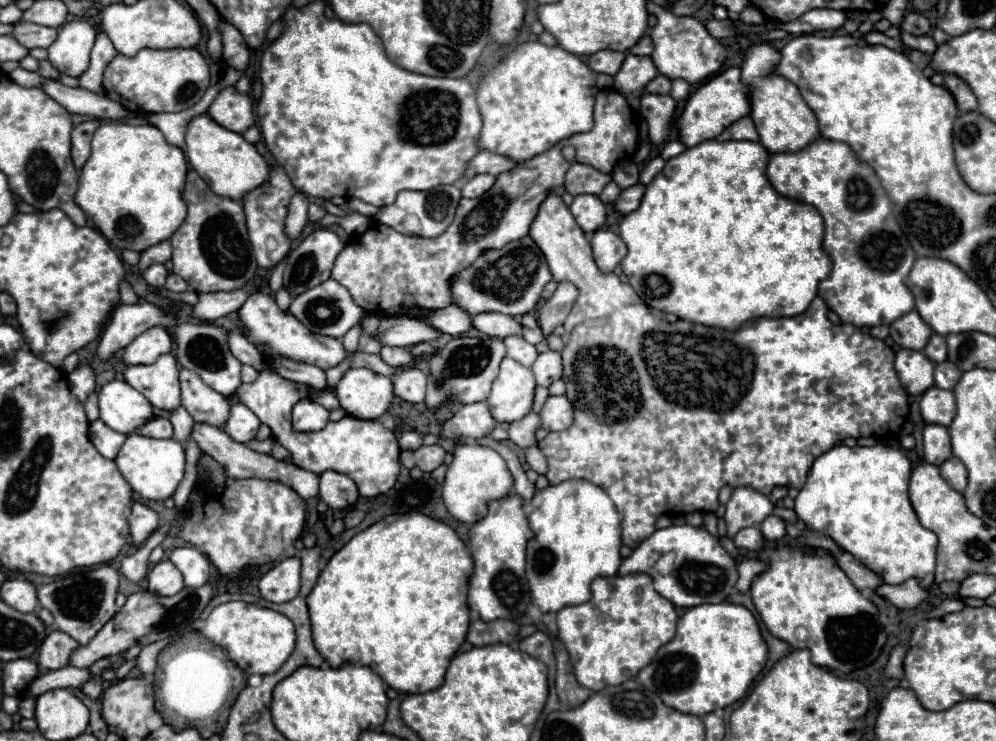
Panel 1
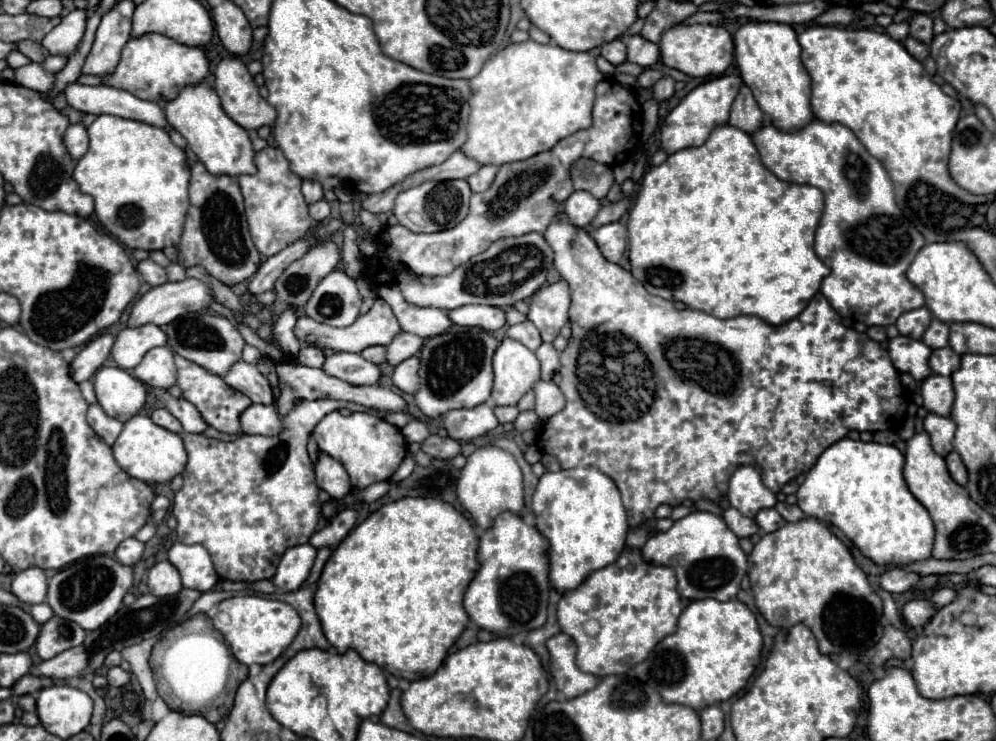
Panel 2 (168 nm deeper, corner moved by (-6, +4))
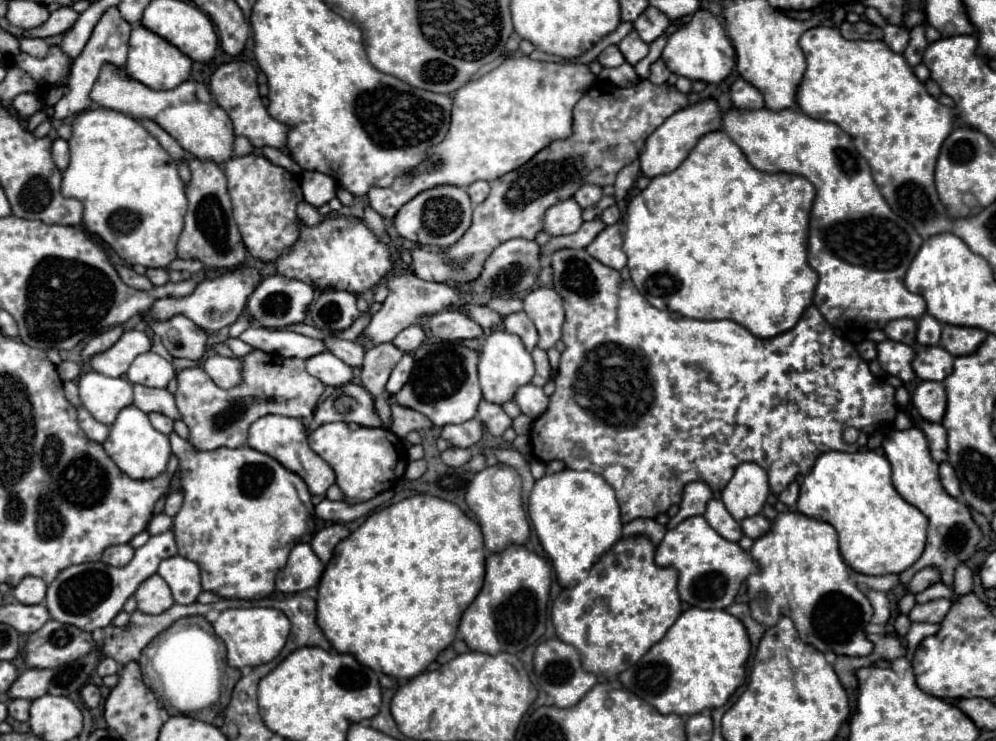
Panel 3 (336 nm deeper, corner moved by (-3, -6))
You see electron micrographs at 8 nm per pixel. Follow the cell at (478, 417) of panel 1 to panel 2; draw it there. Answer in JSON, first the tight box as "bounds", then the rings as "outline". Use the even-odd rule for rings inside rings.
{"bounds":[443,404,499,442],"outline":[[[479,404],[475,408],[467,408],[467,410],[449,410],[445,414],[443,424],[445,424],[449,438],[467,442],[467,440],[479,438],[479,436],[487,434],[489,430],[497,428],[499,420],[489,404]]]}

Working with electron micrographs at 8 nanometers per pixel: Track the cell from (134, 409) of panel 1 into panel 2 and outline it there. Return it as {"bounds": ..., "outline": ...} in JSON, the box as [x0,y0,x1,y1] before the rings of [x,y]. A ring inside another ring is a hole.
{"bounds":[95,368,147,422],"outline":[[[99,368],[95,378],[95,392],[107,416],[125,422],[133,418],[147,400],[147,388],[123,368]]]}

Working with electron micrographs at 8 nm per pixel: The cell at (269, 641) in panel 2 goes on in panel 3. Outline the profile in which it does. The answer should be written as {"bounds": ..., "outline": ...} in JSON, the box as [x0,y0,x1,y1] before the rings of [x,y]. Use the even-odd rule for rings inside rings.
{"bounds":[214,608,290,668],"outline":[[[230,608],[224,610],[214,622],[214,630],[226,644],[228,664],[234,668],[244,668],[260,666],[274,660],[286,644],[290,622],[284,612],[278,612],[274,608]]]}

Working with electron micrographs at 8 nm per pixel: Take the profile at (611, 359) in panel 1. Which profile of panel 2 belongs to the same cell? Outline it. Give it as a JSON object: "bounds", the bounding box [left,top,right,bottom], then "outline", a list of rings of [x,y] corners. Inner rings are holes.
{"bounds":[537,212,907,528],"outline":[[[565,212],[557,214],[549,228],[543,232],[547,244],[555,252],[555,268],[561,274],[563,280],[569,282],[571,288],[571,326],[573,326],[573,336],[569,338],[569,346],[561,352],[561,384],[559,388],[563,390],[567,398],[567,406],[549,418],[549,424],[545,424],[543,432],[539,434],[537,446],[545,454],[557,456],[561,468],[577,468],[577,466],[593,466],[601,470],[605,476],[609,476],[615,486],[619,488],[623,496],[623,504],[629,514],[629,526],[639,528],[643,524],[649,524],[655,520],[655,510],[662,504],[679,506],[683,500],[709,500],[709,502],[719,502],[721,496],[727,496],[727,484],[729,476],[741,468],[741,464],[757,464],[757,468],[762,470],[762,480],[771,492],[779,492],[781,486],[785,486],[789,480],[797,478],[799,474],[808,472],[809,468],[815,464],[817,456],[829,444],[835,444],[837,440],[845,438],[849,430],[857,432],[877,432],[877,430],[887,430],[893,428],[895,422],[899,422],[905,414],[907,402],[901,398],[901,380],[899,372],[893,368],[889,354],[885,348],[881,348],[879,342],[871,340],[867,334],[861,334],[853,328],[843,326],[837,312],[831,308],[831,304],[825,300],[825,296],[815,294],[809,302],[809,306],[793,320],[787,324],[775,328],[769,322],[757,318],[757,316],[737,316],[737,318],[715,318],[711,314],[705,314],[701,310],[677,310],[673,302],[649,294],[641,284],[635,284],[635,278],[631,272],[625,272],[621,266],[609,262],[603,258],[599,252],[595,240],[589,236],[585,228],[577,228],[575,224],[569,224],[569,218]]]}

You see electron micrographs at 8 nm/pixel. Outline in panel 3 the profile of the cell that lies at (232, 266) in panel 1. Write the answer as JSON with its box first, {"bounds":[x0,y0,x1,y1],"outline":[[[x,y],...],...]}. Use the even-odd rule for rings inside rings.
{"bounds":[178,158,246,270],"outline":[[[192,158],[188,166],[192,172],[192,180],[186,186],[188,214],[186,214],[184,230],[178,240],[178,258],[184,258],[184,260],[196,258],[206,268],[232,270],[244,262],[246,248],[232,216],[232,204],[226,190],[224,170],[216,162],[200,160],[200,158]]]}

